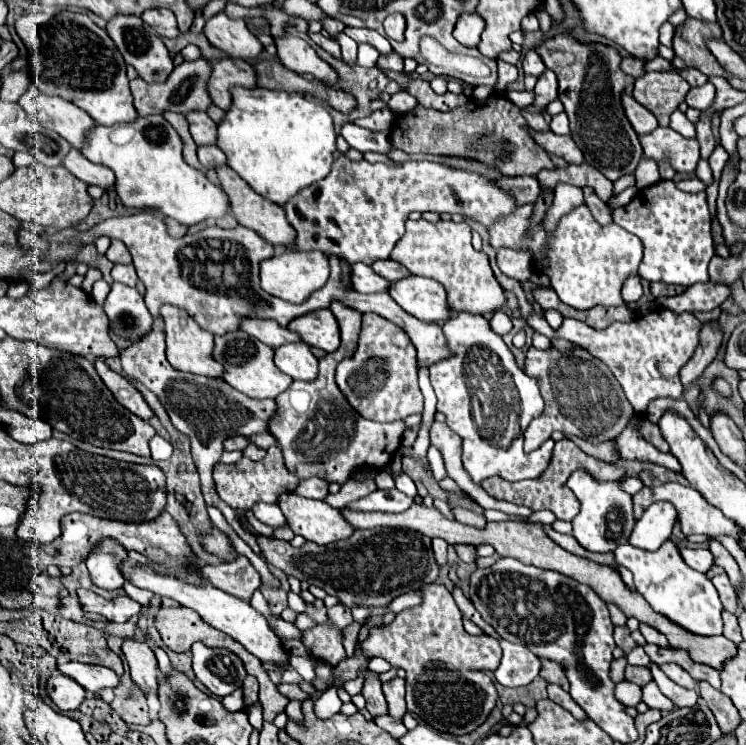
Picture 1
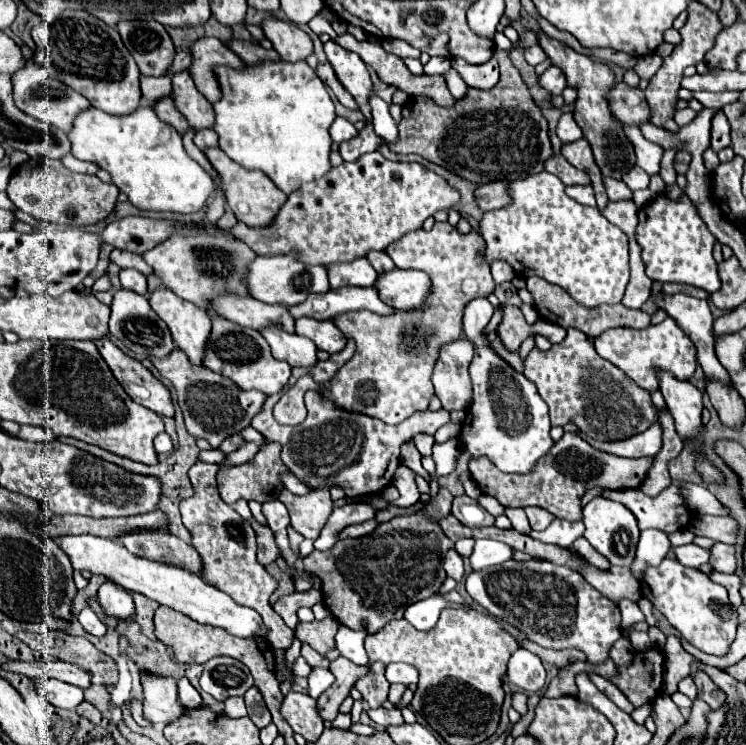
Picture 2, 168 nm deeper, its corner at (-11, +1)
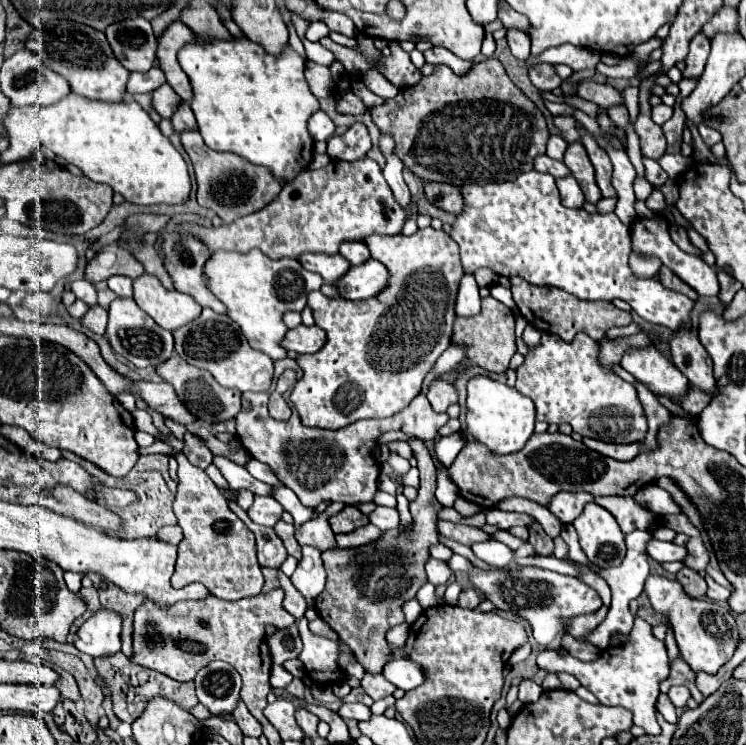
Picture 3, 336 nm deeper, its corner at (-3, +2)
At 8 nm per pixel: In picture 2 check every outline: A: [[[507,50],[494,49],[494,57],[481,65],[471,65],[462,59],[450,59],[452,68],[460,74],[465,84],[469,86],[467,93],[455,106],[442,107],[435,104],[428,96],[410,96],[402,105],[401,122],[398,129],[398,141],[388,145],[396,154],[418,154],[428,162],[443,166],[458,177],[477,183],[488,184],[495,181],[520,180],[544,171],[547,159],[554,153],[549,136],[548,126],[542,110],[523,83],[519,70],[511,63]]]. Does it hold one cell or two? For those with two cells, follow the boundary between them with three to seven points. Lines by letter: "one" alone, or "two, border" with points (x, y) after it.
A: two, border (494, 57), (497, 58), (499, 68), (498, 82), (486, 90), (475, 87), (469, 88)

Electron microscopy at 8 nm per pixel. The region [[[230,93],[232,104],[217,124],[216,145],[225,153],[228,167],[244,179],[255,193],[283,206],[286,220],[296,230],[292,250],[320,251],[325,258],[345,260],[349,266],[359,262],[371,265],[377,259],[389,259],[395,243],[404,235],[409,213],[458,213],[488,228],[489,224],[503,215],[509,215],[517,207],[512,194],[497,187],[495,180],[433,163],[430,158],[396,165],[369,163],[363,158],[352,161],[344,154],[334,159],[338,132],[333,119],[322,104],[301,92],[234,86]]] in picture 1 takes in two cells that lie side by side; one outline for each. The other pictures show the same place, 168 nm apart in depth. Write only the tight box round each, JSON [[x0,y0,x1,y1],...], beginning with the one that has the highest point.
[[216,86,336,206],[283,154,517,266]]

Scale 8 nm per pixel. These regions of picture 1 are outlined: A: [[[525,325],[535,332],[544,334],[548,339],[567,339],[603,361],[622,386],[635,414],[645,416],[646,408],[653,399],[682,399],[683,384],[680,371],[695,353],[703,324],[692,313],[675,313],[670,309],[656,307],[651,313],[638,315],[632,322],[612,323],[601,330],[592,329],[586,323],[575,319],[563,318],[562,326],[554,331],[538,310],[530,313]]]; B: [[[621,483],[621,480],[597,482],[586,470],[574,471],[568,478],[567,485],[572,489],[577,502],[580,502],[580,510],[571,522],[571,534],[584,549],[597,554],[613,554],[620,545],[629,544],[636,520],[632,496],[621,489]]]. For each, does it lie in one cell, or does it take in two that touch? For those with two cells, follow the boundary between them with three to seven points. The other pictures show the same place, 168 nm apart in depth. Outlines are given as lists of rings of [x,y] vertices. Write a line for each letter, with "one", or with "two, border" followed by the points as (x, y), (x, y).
A: one
B: one

